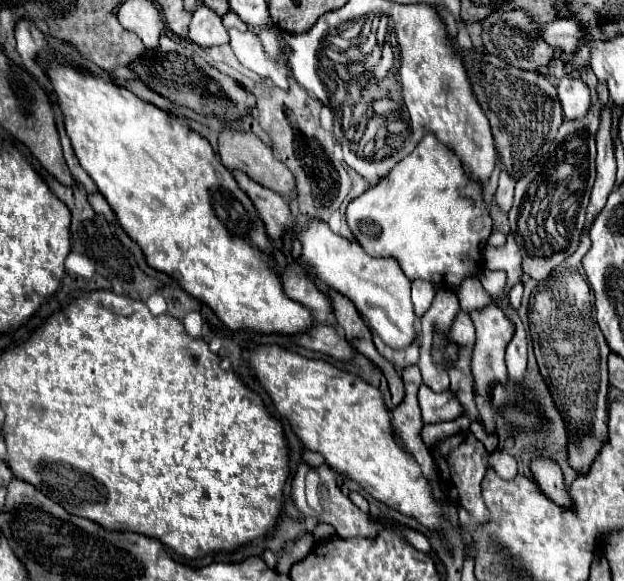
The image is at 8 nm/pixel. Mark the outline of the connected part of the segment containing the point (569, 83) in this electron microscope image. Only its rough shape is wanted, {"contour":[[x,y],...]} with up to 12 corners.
{"contour":[[564,76],[558,98],[564,118],[588,114],[590,92],[580,78]]}

